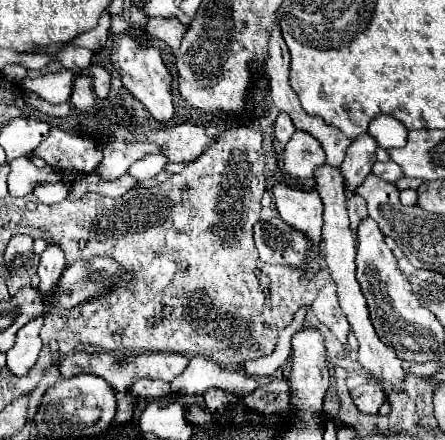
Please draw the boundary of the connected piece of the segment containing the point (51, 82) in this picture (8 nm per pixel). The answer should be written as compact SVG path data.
M61 69L57 73L43 75L43 77L37 77L37 79L23 79L23 83L29 91L37 93L45 101L65 103L71 97L71 91L73 91L73 79L75 79L73 71Z

